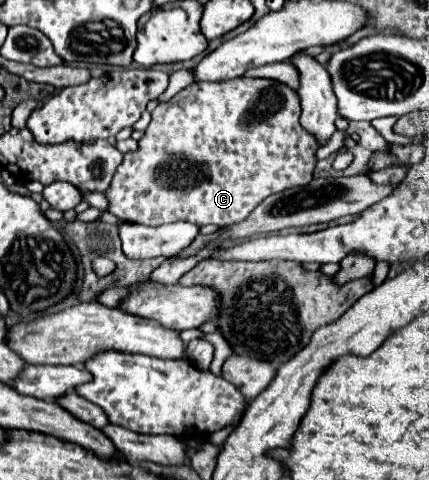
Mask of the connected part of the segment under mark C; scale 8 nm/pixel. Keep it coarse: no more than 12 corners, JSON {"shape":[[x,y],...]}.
{"shape":[[268,78],[194,82],[124,154],[108,212],[230,226],[312,180]]}

